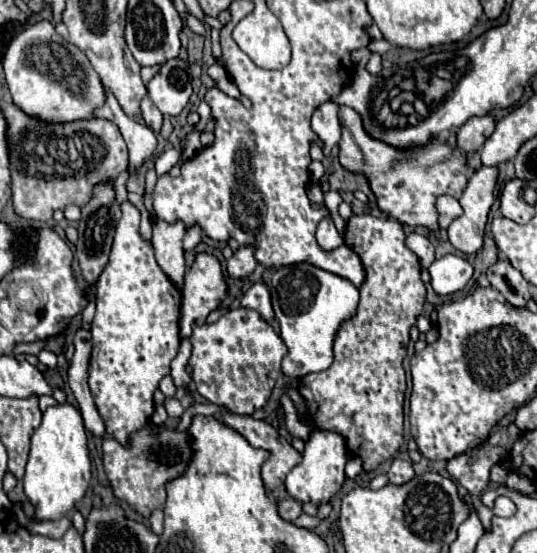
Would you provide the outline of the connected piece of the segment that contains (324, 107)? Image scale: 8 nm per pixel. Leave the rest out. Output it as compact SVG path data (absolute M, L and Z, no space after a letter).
M321 104L311 118L311 130L323 142L323 150L331 152L331 148L341 138L341 124L337 122L337 104Z

